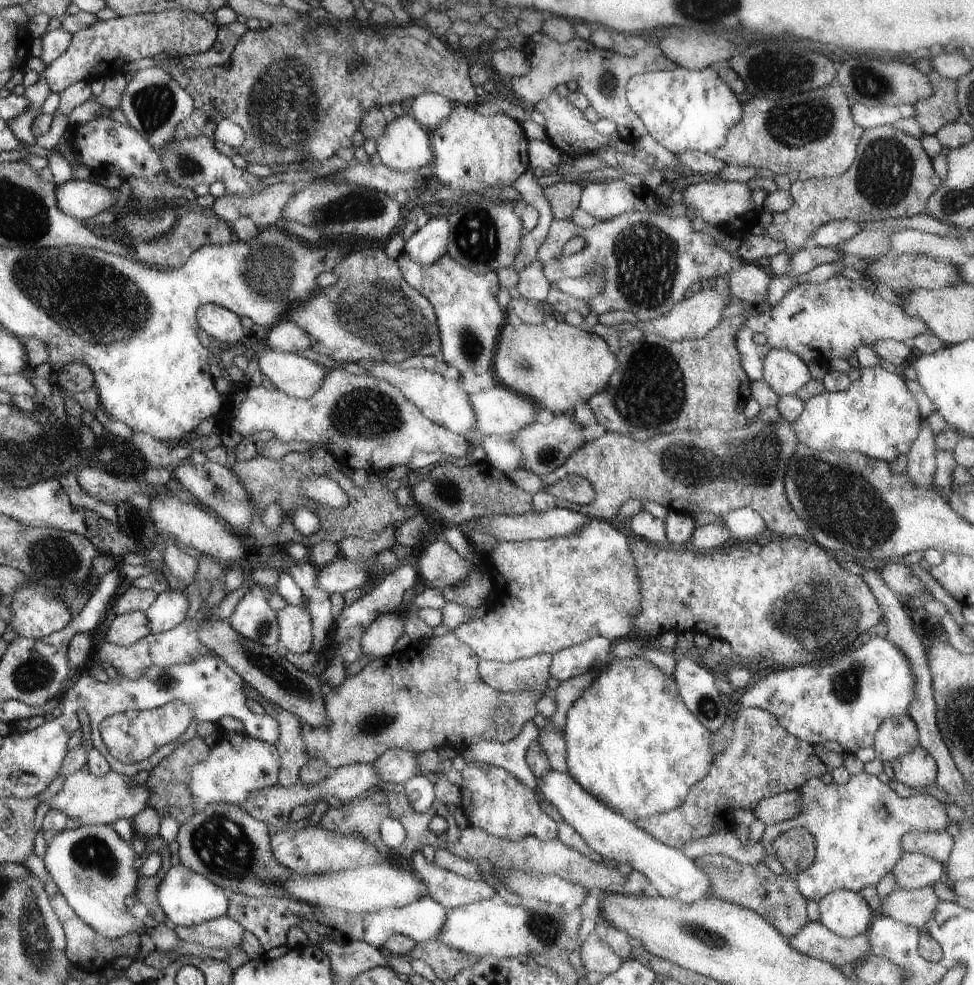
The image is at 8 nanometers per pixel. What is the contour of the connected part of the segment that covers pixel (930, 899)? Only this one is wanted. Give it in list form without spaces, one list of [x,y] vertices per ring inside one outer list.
[[[931,886],[917,888],[917,890],[893,888],[889,896],[881,898],[877,916],[893,918],[907,926],[921,928],[933,916],[939,902],[941,900],[933,894]]]

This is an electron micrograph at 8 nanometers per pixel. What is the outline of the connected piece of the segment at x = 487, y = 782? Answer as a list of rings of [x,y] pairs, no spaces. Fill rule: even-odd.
[[[465,762],[461,768],[461,810],[469,820],[471,828],[479,828],[479,832],[493,836],[495,840],[521,842],[525,838],[539,838],[543,842],[551,842],[557,838],[557,822],[553,822],[545,812],[539,810],[537,794],[527,784],[511,776],[507,770],[497,766],[473,768],[471,762]]]

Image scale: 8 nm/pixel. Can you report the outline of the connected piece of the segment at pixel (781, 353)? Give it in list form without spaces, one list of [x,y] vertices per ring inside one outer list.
[[[769,350],[765,360],[761,362],[763,382],[779,396],[795,396],[801,386],[805,386],[811,376],[807,372],[807,364],[787,350]]]

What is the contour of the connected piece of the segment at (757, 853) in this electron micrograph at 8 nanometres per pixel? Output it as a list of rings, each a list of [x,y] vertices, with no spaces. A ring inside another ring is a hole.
[[[717,830],[711,832],[705,838],[699,838],[695,842],[687,842],[679,848],[679,852],[687,854],[689,858],[701,858],[701,856],[711,856],[711,854],[721,854],[729,856],[731,860],[737,860],[739,864],[753,866],[753,864],[763,864],[765,862],[765,850],[755,844],[755,846],[741,846],[739,840],[735,838],[733,832]]]

